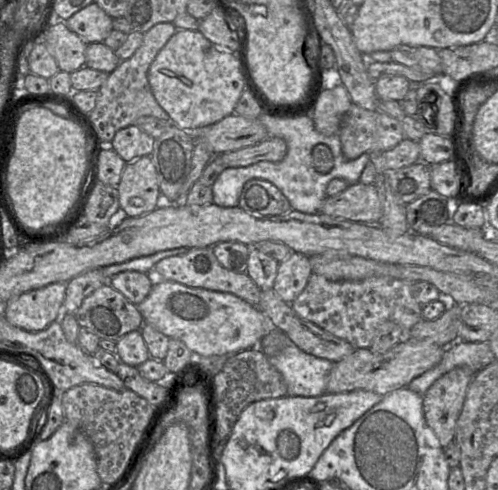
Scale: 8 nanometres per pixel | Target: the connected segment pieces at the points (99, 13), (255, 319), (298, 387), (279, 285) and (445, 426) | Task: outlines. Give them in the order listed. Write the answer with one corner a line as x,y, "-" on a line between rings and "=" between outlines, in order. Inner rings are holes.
95,2
74,14
64,23
86,44
103,43
113,30
113,19
=
152,268
147,275
152,279
153,287
149,295
137,305
144,323
169,338
181,340
194,356
233,355
257,348
269,329
269,323
259,308
231,293
191,288
159,279
159,276
153,276
=
293,342
268,358
282,375
288,396
316,397
326,393
327,377
333,362
310,355
=
293,252
279,263
273,289
282,300
291,304
305,289
312,274
310,257
=
469,367
455,368
436,380
423,396
426,423
443,448
455,439
456,423
475,373

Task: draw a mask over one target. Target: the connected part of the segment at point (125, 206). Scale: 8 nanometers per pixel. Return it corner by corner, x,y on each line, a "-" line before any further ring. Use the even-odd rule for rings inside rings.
150,156
126,163
117,186
119,206
128,217
140,217
162,205
158,176

